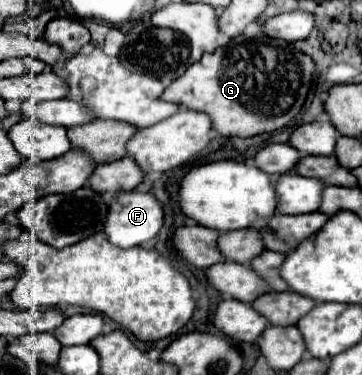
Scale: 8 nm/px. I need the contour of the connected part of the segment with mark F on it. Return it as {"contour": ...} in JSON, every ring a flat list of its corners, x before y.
{"contour":[[128,191,120,193,118,199,110,203,104,233,116,247,136,247,154,239,162,225,164,213,156,197,150,193]]}

